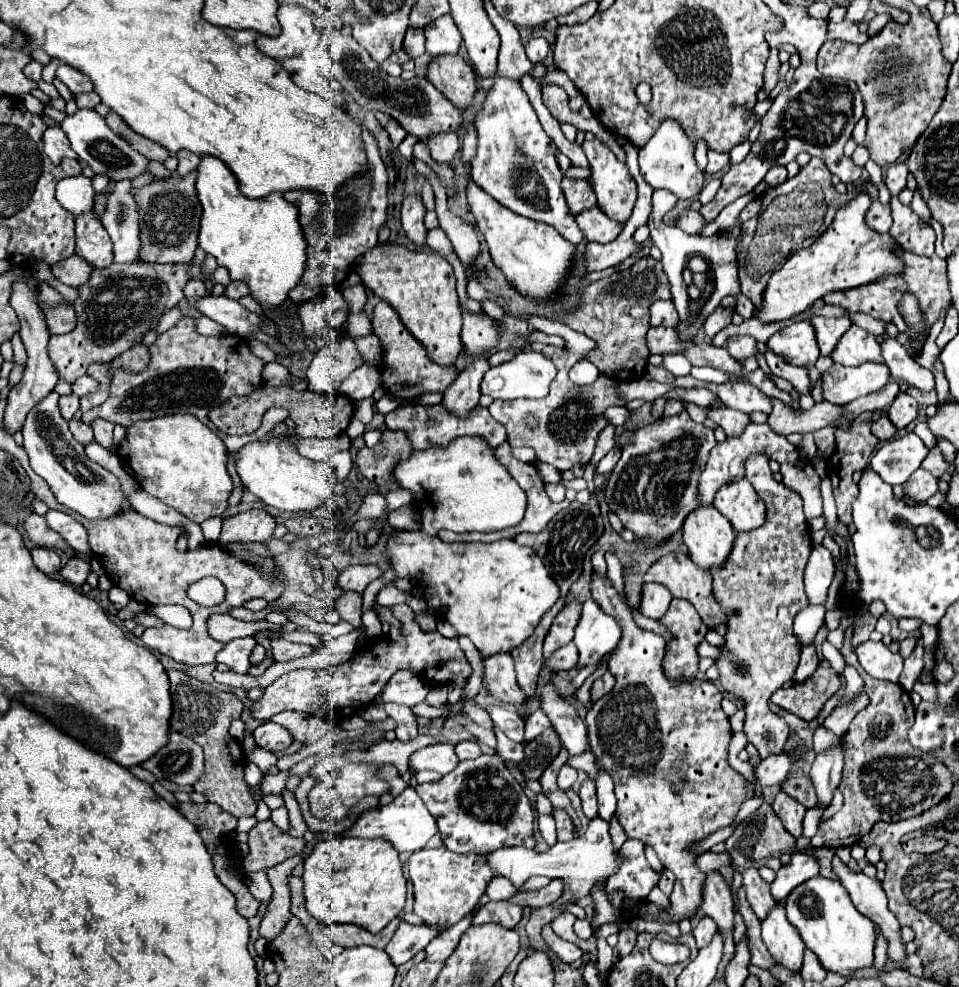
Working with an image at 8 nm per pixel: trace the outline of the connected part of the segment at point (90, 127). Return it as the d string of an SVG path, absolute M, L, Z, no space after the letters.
M78 109L74 115L66 115L60 123L62 131L66 133L72 149L78 153L80 159L84 159L94 173L106 173L110 179L134 179L136 175L148 171L148 159L140 153L134 153L134 149L112 129L106 125L104 117L100 117L94 109Z

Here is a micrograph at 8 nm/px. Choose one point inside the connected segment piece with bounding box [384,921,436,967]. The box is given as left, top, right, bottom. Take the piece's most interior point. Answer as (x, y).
(409, 939)

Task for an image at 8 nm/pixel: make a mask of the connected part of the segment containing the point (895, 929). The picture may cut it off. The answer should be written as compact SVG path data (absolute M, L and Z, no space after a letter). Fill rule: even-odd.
M834 855L832 865L840 883L848 889L850 899L856 905L856 909L868 919L872 919L878 925L884 939L888 941L888 957L898 965L898 969L908 969L900 923L886 905L886 895L880 881L874 881L866 877L864 873L850 871L837 855Z

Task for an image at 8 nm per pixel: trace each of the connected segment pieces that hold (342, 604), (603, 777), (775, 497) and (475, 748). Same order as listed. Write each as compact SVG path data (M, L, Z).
M346 591L338 603L336 609L340 613L340 617L348 623L352 623L356 629L362 627L362 597L354 591Z
M600 769L600 777L596 779L596 787L598 787L598 817L602 817L606 823L610 823L612 815L614 815L614 807L616 807L616 797L614 797L614 785L610 775Z
M752 453L746 459L744 467L746 479L752 483L758 497L766 506L766 525L762 525L762 529L754 529L748 533L736 533L736 543L726 561L726 567L710 571L714 577L714 595L730 619L726 627L726 645L722 647L722 655L716 659L716 665L720 669L722 687L746 701L744 733L748 735L750 743L756 745L760 757L766 757L782 753L790 733L786 721L768 709L768 699L776 689L780 689L784 683L792 679L794 669L798 667L800 661L800 645L792 633L792 619L800 609L808 607L808 597L804 593L804 565L812 551L812 543L806 517L802 511L802 497L796 491L772 479L768 457L762 453Z
M462 741L456 745L456 755L460 761L464 759L474 759L474 757L480 757L482 751L480 751L480 745L476 741Z

